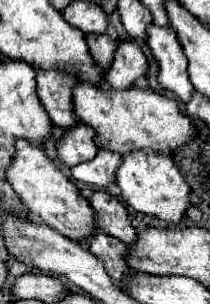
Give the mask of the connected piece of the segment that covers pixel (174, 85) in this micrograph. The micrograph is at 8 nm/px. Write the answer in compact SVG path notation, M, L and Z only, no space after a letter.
M148 24L146 44L160 64L158 80L164 88L176 94L182 102L188 102L194 86L188 80L188 60L182 46L176 40L174 30Z

